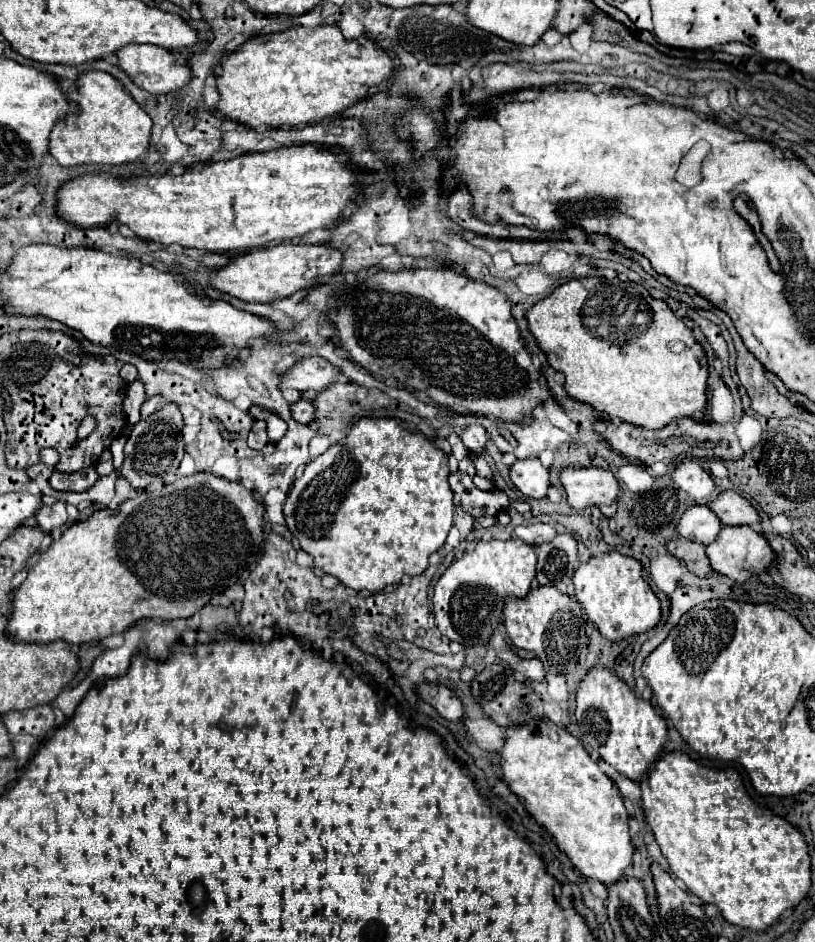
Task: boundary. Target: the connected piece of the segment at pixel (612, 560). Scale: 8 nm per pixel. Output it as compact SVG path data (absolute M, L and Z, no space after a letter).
M618 551L594 555L580 563L574 571L572 583L576 599L584 607L588 619L610 641L620 641L630 635L650 631L660 621L660 601L644 581L642 565L634 557L626 557Z

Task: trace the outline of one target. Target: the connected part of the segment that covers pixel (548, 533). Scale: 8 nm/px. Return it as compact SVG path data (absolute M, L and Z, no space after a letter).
M532 523L532 525L520 525L514 529L514 535L524 539L530 545L540 545L544 541L550 541L556 535L556 529L546 523Z

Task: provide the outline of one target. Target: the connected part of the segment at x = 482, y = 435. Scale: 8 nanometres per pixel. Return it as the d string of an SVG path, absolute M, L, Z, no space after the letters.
M466 425L466 427L462 427L462 431L460 431L460 439L462 439L462 443L468 447L470 453L478 455L478 453L482 453L484 443L486 443L488 437L486 437L486 431L484 431L482 425Z

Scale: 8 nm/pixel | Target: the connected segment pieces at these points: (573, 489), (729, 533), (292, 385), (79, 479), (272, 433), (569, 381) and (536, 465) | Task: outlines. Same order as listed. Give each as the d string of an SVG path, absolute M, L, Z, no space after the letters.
M566 465L560 469L560 483L566 491L566 499L568 499L568 505L582 511L584 507L592 507L592 505L612 505L616 499L618 499L618 493L620 493L620 487L618 487L618 481L616 477L602 469L602 467L574 467L574 465Z
M722 527L722 531L718 533L718 539L714 539L714 543L706 545L706 557L710 559L710 567L734 581L748 581L752 577L762 575L768 565L774 561L774 553L770 549L770 545L766 543L764 535L754 531L752 527Z
M304 357L298 359L286 375L282 375L278 387L284 389L296 389L296 391L322 391L328 385L334 383L334 379L340 377L340 369L330 365L322 357Z
M86 467L76 473L54 471L50 475L50 485L56 491L86 491L96 483L96 479L98 479L98 473L94 467Z
M270 413L268 417L266 417L266 431L268 431L268 437L270 437L270 441L278 441L278 439L282 439L284 437L284 433L286 433L286 423L278 417L278 415L274 415L274 413Z
M618 277L570 279L558 285L546 299L532 305L526 311L526 321L548 363L564 373L566 393L610 419L642 425L644 429L662 429L676 417L692 417L696 411L706 409L708 363L704 349L670 307L664 301L652 299L638 283L620 281Z
M536 457L516 459L510 465L510 479L518 491L522 491L526 497L532 499L546 497L546 491L550 487L548 469Z

